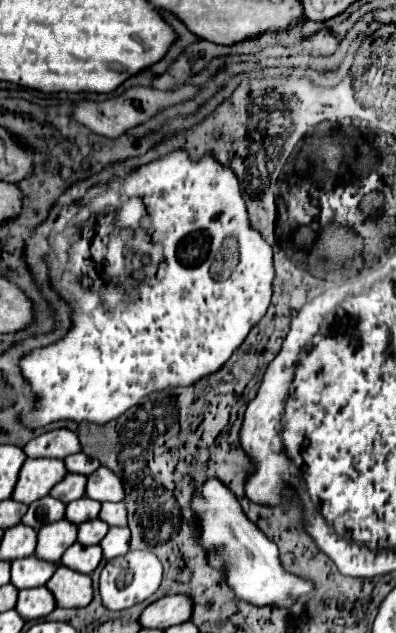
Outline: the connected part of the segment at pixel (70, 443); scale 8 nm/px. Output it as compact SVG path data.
M59 428L33 438L23 450L29 458L59 458L61 460L69 454L79 452L81 446L75 432L71 432L69 428Z

